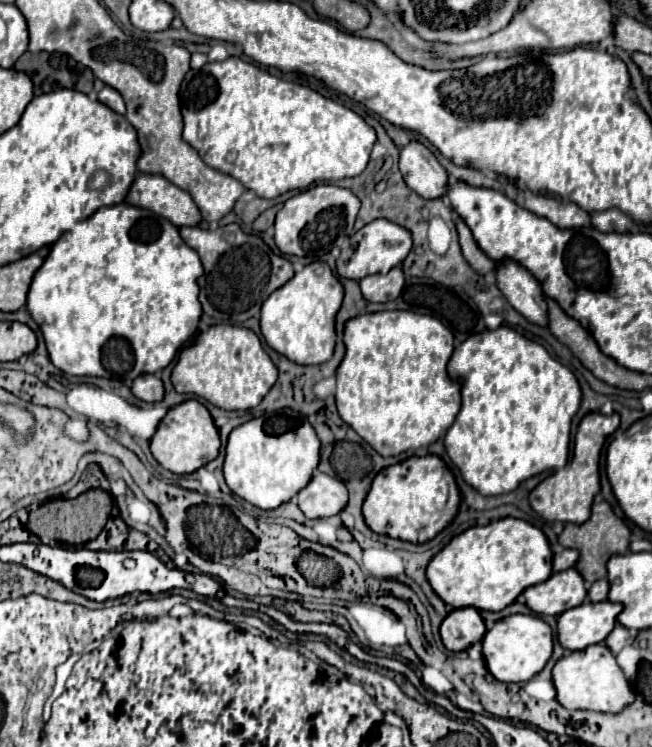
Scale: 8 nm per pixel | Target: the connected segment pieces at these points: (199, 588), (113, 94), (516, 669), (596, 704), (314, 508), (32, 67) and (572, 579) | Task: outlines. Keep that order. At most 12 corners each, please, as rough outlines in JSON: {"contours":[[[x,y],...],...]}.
{"contours":[[[195,574],[191,589],[198,595],[215,598],[219,582],[208,575]],[[110,86],[98,92],[98,100],[118,114],[126,112],[122,96]],[[540,616],[498,620],[482,640],[492,676],[526,682],[552,656]],[[606,644],[560,658],[558,702],[618,714],[634,690]],[[314,472],[298,494],[308,518],[338,514],[348,504],[342,480]],[[24,52],[14,68],[36,96],[92,92],[94,74],[64,54]],[[576,568],[552,574],[522,596],[532,612],[558,616],[588,590]]]}

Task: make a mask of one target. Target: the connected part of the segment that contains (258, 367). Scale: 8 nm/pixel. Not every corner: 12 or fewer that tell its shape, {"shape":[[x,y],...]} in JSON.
{"shape":[[244,326],[182,350],[176,392],[222,410],[258,406],[278,368]]}

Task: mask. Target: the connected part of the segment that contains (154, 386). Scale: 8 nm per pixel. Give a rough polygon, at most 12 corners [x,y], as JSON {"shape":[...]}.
{"shape":[[142,374],[132,392],[144,402],[160,402],[164,384],[158,374]]}

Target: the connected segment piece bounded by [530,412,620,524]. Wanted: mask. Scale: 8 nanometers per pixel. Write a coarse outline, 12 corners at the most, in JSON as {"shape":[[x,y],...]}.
{"shape":[[586,414],[574,458],[530,492],[548,522],[584,524],[620,416]]}

